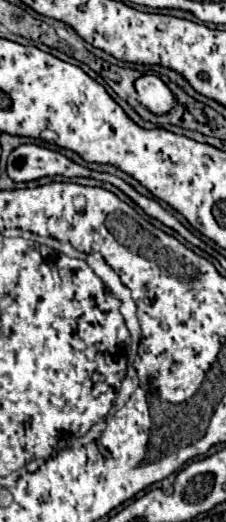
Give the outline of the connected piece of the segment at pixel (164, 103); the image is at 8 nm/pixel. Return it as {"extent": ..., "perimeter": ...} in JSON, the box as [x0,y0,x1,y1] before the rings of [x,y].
{"extent":[134,75,176,115],"perimeter":[[[142,75],[134,81],[134,89],[142,107],[154,115],[166,115],[176,105],[176,95],[156,75]]]}

